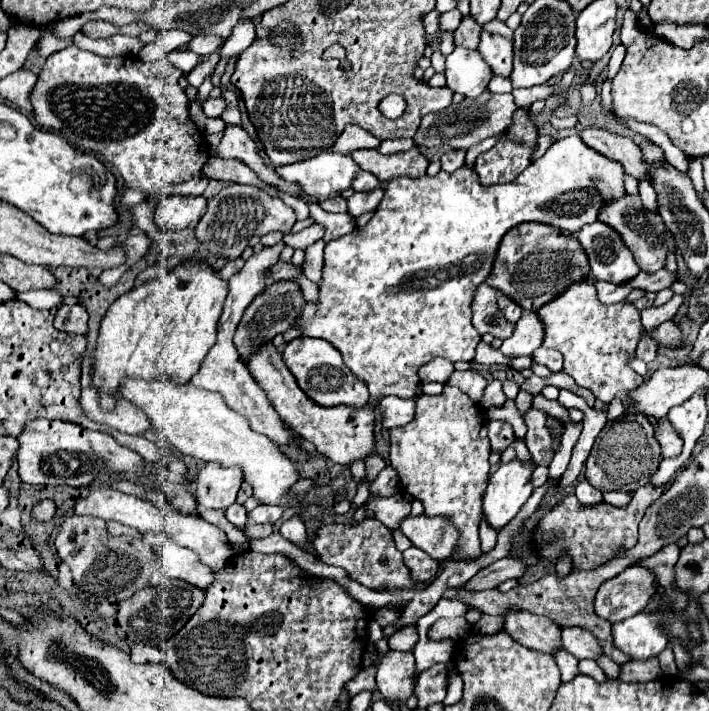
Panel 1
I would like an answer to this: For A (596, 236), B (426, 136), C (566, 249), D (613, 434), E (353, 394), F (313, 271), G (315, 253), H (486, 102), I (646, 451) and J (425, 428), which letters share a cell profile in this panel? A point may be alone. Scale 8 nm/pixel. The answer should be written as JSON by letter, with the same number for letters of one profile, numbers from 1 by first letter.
{"A":1,"B":2,"C":3,"D":4,"E":5,"F":6,"G":6,"H":2,"I":4,"J":7}

